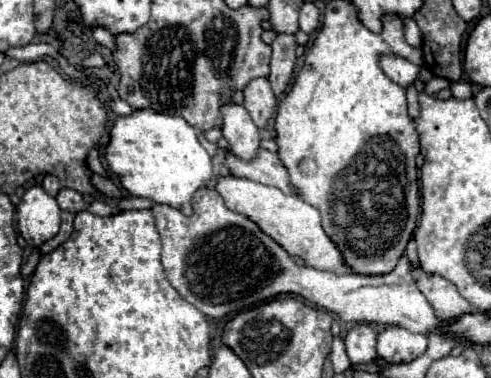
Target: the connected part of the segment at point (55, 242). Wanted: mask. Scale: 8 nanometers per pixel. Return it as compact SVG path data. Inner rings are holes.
M65 210L65 212L61 214L61 230L59 230L59 234L53 236L51 240L47 240L39 250L41 250L43 254L47 254L47 252L55 250L57 246L61 246L61 244L71 236L71 232L73 232L73 220L75 220L75 214L71 214L71 212Z

